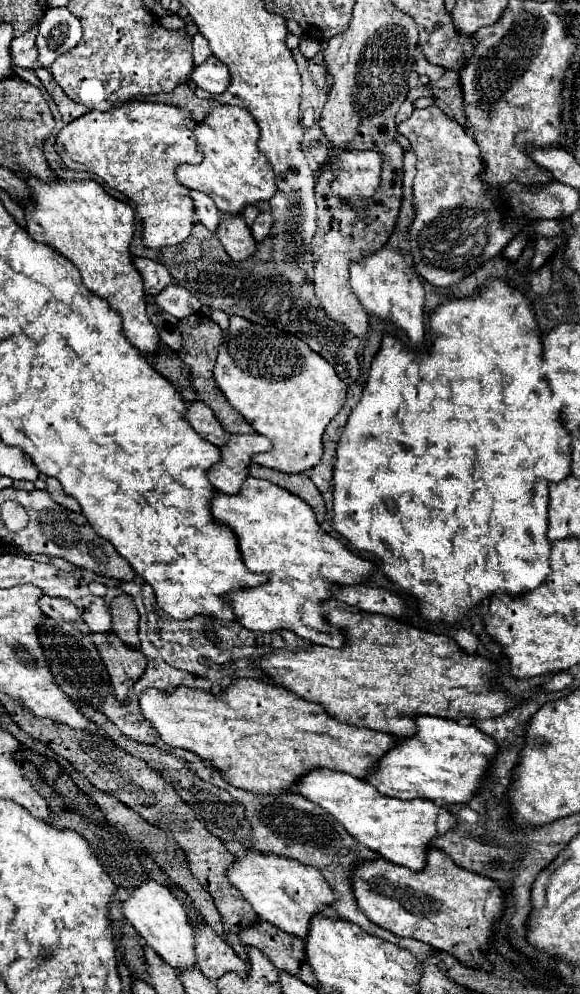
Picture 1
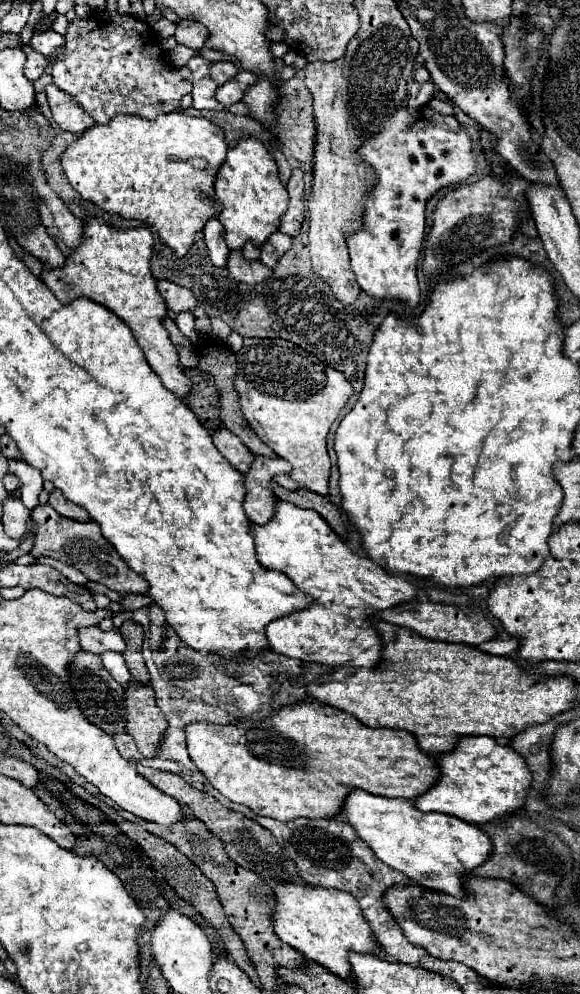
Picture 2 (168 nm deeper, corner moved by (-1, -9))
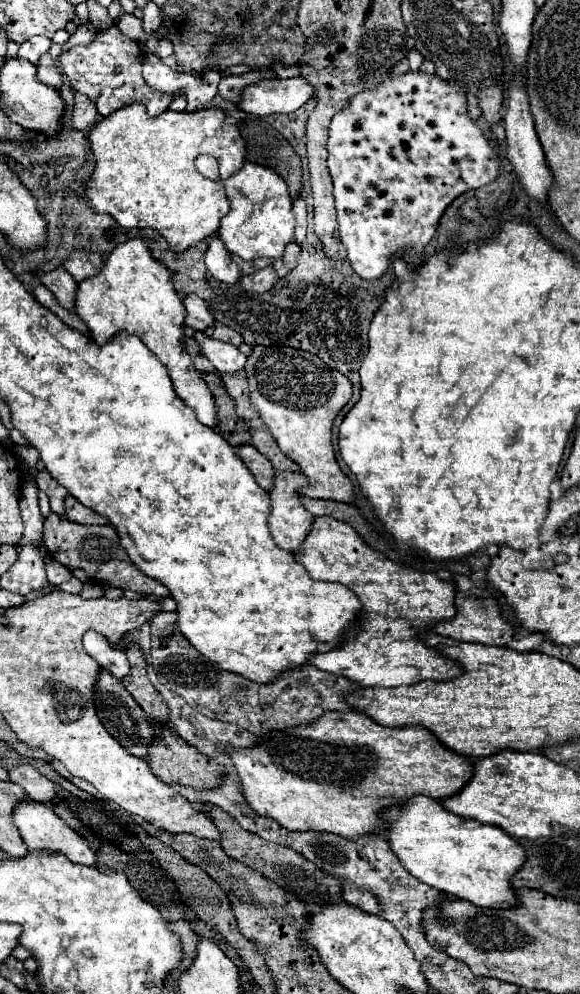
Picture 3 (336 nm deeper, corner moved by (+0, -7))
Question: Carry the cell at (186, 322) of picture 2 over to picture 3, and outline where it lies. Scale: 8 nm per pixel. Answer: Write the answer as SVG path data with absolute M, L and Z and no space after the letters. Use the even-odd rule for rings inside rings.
M196 332L194 338L200 344L202 354L216 366L218 372L236 374L236 372L244 370L248 358L236 346L226 344L226 342L218 342L218 340L206 336L204 332Z

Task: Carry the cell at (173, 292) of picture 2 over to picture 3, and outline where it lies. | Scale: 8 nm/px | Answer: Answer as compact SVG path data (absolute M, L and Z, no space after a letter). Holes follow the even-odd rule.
M188 294L184 298L184 306L186 306L186 312L188 312L186 326L204 332L208 326L214 326L216 324L216 320L214 320L212 312L208 310L206 302L202 298L198 298L196 294Z

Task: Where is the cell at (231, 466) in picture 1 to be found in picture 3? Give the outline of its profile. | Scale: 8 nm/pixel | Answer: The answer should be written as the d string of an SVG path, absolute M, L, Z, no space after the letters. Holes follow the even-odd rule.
M276 472L274 490L270 492L270 534L278 542L278 546L288 552L302 550L302 544L314 524L314 516L300 502L298 488L304 486L308 486L304 474Z

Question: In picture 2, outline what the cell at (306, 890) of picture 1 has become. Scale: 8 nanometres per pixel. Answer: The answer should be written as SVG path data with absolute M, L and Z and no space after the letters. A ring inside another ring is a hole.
M277 882L273 894L275 908L271 912L271 920L275 934L297 952L303 952L305 958L331 968L331 972L337 972L337 976L347 978L347 972L351 972L347 952L375 952L375 938L371 936L369 924L363 920L361 908L351 894L335 888L291 882Z

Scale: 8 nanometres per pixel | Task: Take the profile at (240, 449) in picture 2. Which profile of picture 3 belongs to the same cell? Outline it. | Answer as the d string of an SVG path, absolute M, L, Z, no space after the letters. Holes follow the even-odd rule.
M240 446L238 448L238 454L244 460L244 464L252 470L252 474L256 476L256 482L266 492L270 492L272 486L274 486L274 474L276 474L276 470L268 462L268 458L264 454L260 454L254 446Z

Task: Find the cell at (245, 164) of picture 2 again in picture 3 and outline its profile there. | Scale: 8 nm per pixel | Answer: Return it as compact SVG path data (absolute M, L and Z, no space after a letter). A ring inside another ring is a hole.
M246 162L242 170L224 180L224 188L230 200L230 212L224 216L218 236L226 250L238 254L242 260L254 260L260 256L282 258L286 246L294 240L292 232L296 224L286 182L282 182L272 170Z

